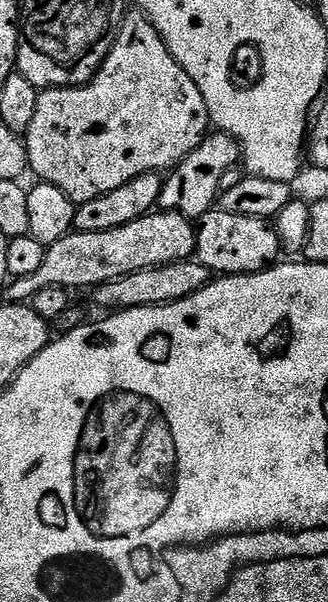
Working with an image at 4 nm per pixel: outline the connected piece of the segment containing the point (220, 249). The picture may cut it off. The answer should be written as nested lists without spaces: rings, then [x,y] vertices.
[[[220,210],[201,217],[196,225],[195,259],[209,268],[210,273],[227,276],[249,276],[278,263],[282,255],[276,227],[268,220],[243,218],[243,214],[227,214]]]

